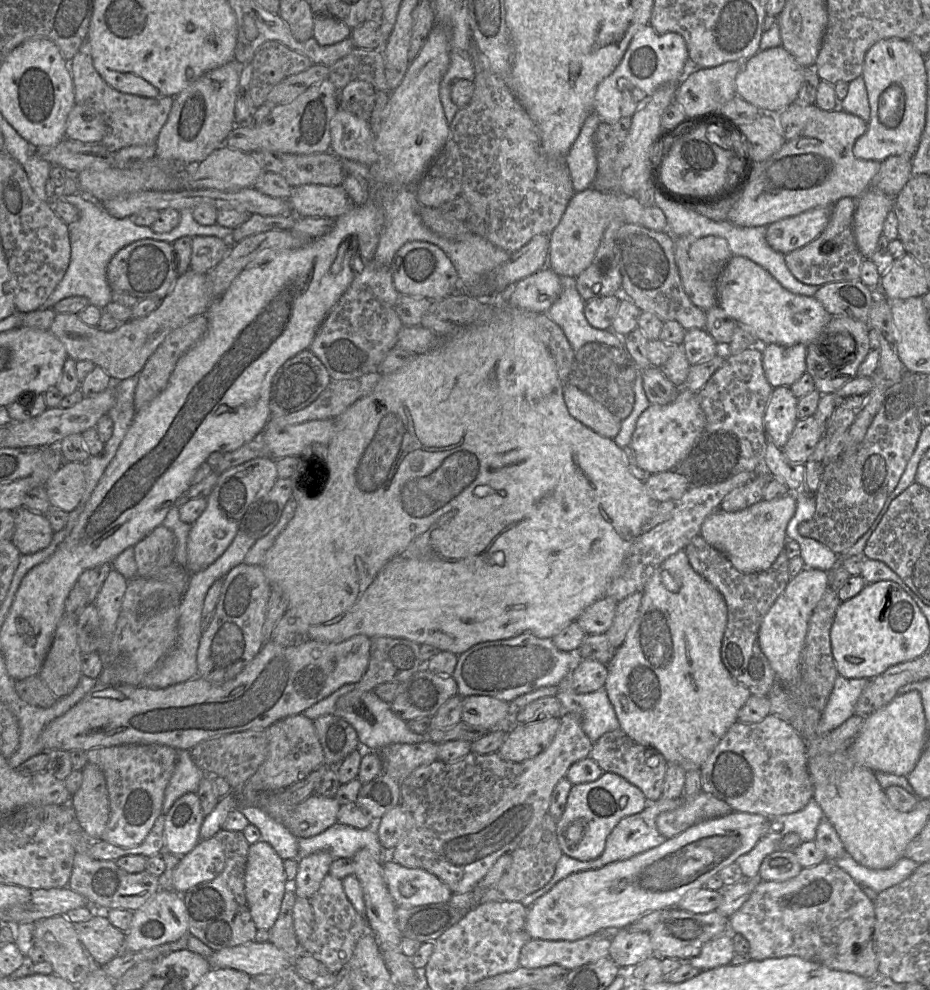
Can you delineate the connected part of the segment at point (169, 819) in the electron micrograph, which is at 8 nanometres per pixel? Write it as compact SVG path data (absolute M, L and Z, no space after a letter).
M197 793L178 798L166 814L164 824L164 852L182 857L200 841L200 829L205 816Z

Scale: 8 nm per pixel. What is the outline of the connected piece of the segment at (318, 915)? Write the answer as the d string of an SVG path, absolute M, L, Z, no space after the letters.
M327 874L318 891L308 900L314 914L314 928L309 939L301 945L302 952L322 962L331 973L340 972L351 959L360 938L373 931L347 898L341 879Z

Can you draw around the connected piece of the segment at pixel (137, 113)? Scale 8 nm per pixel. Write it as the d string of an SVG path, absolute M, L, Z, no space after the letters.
M87 39L71 60L71 66L75 103L94 109L106 124L106 135L101 141L103 146L111 152L118 152L128 146L156 144L160 131L168 120L174 97L147 98L115 90L94 67L91 46Z

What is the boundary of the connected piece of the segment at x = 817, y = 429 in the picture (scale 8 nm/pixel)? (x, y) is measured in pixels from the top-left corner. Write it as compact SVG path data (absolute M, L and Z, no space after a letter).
M814 416L798 419L782 451L790 462L804 465L823 436L824 432Z

